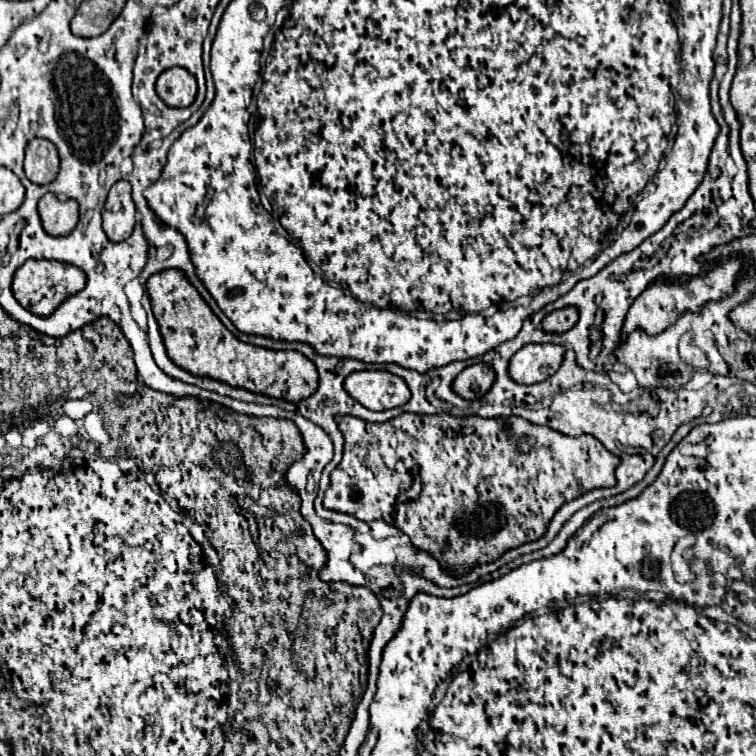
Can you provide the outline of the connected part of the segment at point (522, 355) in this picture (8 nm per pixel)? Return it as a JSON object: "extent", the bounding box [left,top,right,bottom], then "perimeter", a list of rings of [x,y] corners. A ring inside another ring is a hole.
{"extent":[509,343,567,385],"perimeter":[[[555,343],[525,345],[513,355],[509,363],[509,375],[511,379],[523,385],[545,381],[561,367],[565,351],[567,351],[565,345],[555,345]]]}

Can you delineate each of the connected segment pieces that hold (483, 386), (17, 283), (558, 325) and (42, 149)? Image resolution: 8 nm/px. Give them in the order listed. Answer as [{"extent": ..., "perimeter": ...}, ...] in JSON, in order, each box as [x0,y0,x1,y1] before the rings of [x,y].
[{"extent":[453,363,495,399],"perimeter":[[[475,363],[475,365],[469,365],[465,367],[455,383],[453,383],[453,389],[463,397],[463,399],[481,399],[493,385],[495,381],[495,371],[491,365],[487,363]]]},{"extent":[13,259,87,317],"perimeter":[[[29,259],[25,261],[13,277],[13,295],[15,299],[31,313],[47,317],[51,315],[69,295],[79,293],[85,287],[87,275],[83,269],[61,263],[61,261],[49,261],[49,259]]]},{"extent":[543,307,579,333],"perimeter":[[[565,307],[565,309],[553,311],[545,317],[543,319],[543,329],[551,331],[551,333],[565,333],[577,323],[577,319],[579,319],[577,307]]]},{"extent":[25,139,59,185],"perimeter":[[[31,139],[25,149],[25,175],[31,183],[47,185],[59,173],[57,147],[47,139]]]}]

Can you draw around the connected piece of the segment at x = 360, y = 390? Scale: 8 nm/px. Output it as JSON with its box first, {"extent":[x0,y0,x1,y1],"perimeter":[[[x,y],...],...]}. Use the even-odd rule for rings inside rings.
{"extent":[345,371,411,411],"perimeter":[[[355,371],[345,379],[347,393],[371,411],[405,405],[411,399],[407,383],[389,371]]]}

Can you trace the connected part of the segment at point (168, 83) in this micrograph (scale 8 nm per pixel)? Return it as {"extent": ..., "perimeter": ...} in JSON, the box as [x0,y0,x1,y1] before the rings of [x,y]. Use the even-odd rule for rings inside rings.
{"extent":[155,67,197,107],"perimeter":[[[171,67],[157,77],[155,91],[169,107],[189,107],[197,93],[197,81],[187,69]]]}

